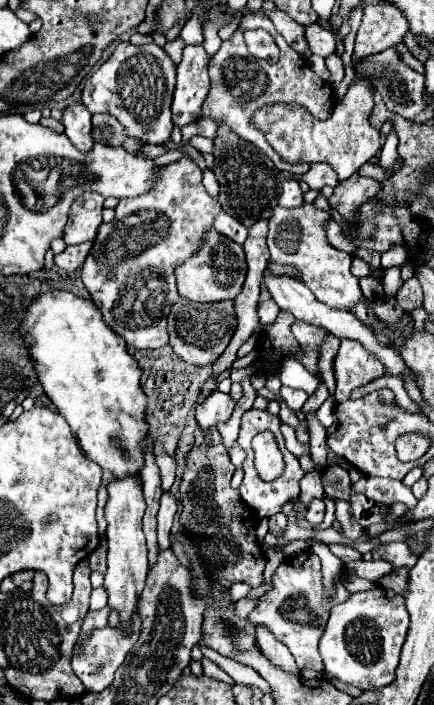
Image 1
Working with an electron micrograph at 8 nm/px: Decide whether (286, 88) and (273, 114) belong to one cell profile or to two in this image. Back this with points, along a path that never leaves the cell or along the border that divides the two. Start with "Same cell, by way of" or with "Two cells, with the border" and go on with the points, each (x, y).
Two cells, with the border (279, 154), (272, 149), (264, 134), (251, 122), (254, 113), (258, 109), (275, 104), (299, 105), (316, 118)

